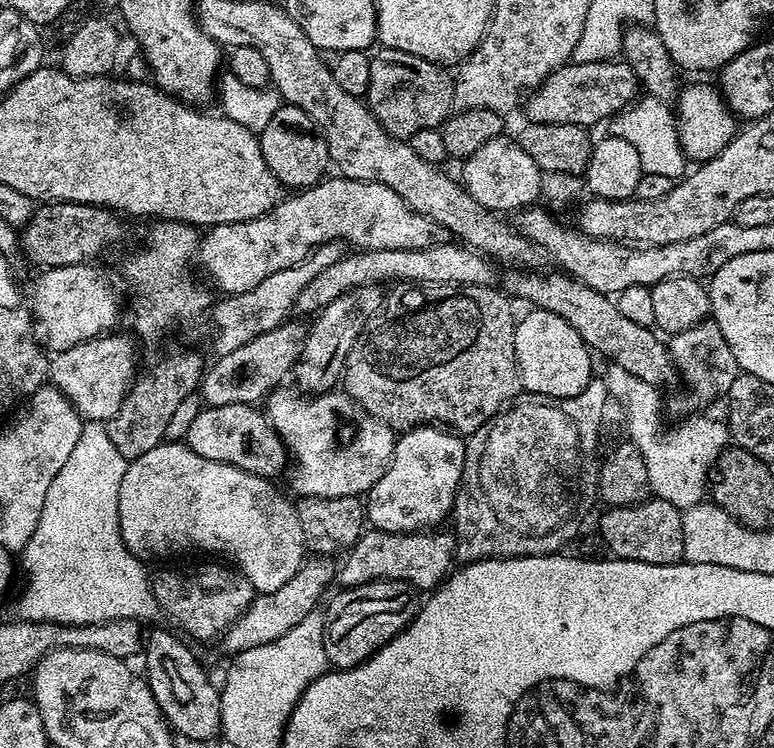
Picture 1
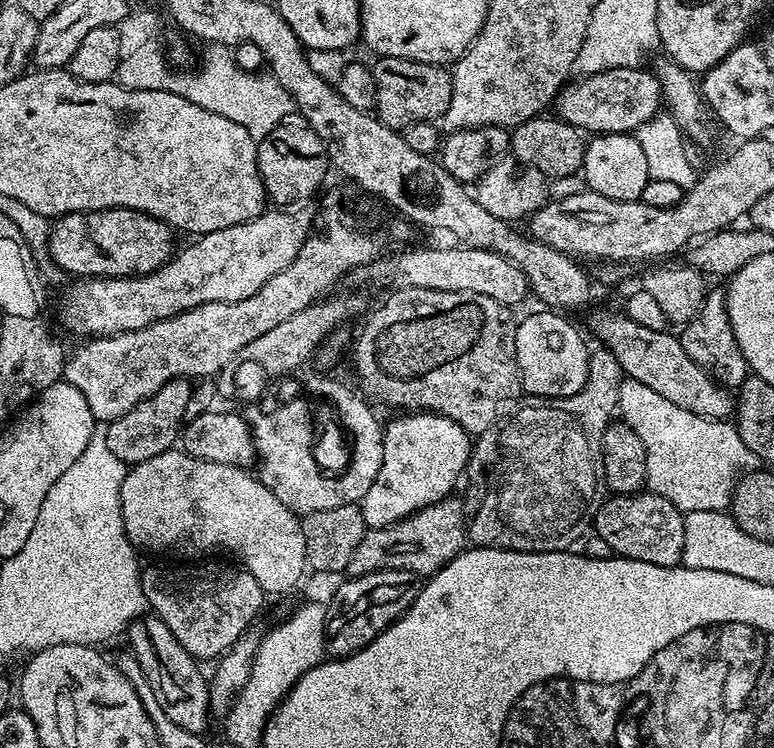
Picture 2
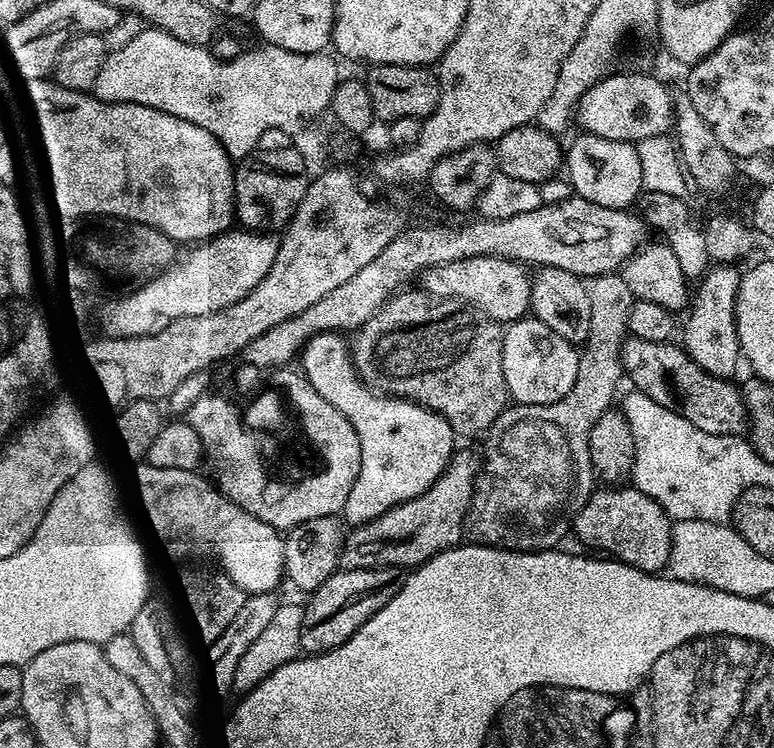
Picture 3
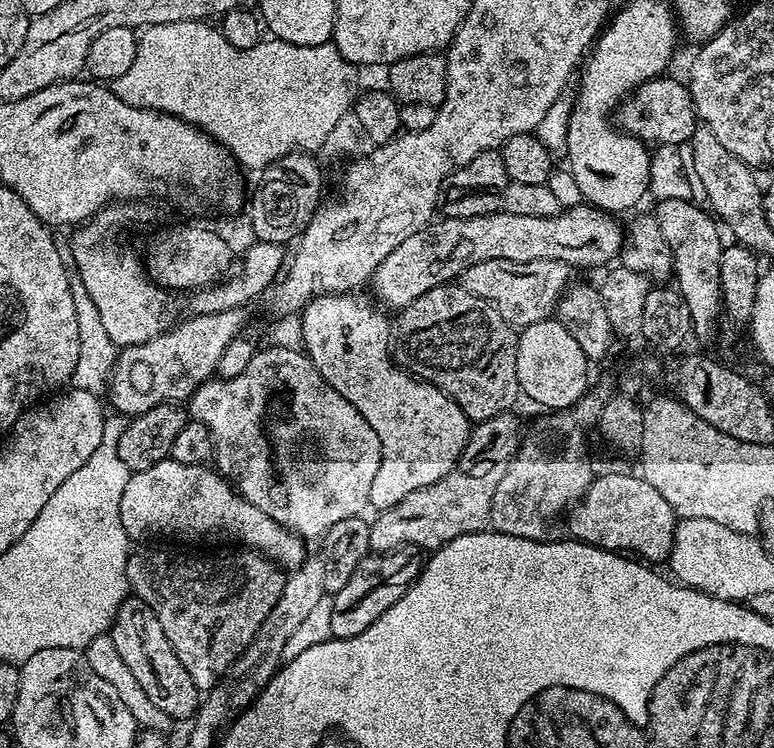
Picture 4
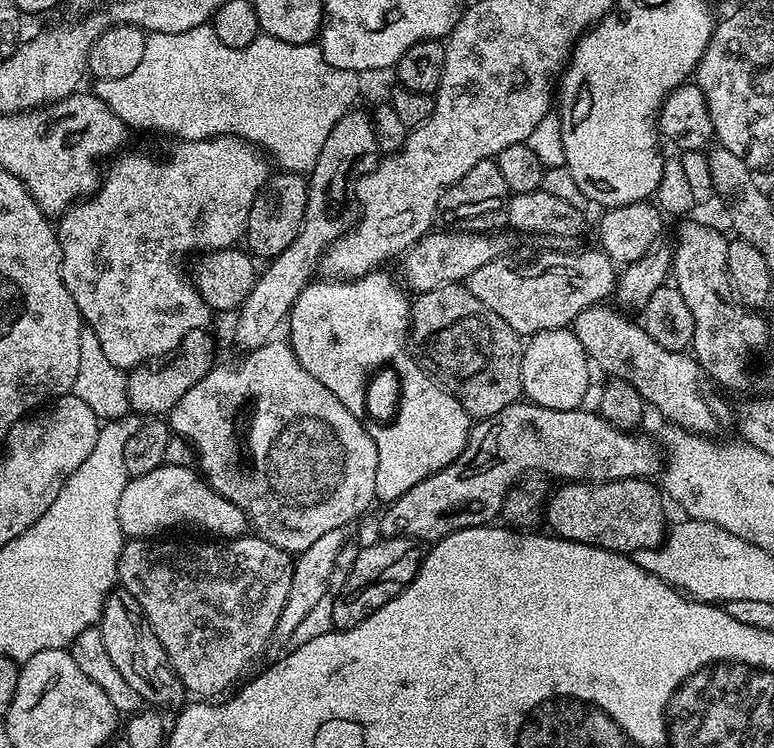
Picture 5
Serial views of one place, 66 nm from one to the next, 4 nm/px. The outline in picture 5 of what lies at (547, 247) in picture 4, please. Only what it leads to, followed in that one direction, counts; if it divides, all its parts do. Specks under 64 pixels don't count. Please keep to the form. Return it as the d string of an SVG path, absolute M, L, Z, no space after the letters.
M439 230L427 232L417 244L413 244L403 253L405 280L403 283L413 293L429 292L447 284L467 281L468 276L474 274L474 270L478 270L478 266L486 266L486 262L501 259L507 253L504 251L507 250L508 244L500 236L467 230L448 231L452 232L439 232Z

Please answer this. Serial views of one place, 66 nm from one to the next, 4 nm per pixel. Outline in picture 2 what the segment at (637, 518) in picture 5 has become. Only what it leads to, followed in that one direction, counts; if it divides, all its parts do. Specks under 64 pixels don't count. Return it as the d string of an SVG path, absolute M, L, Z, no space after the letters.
M641 490L630 496L607 497L609 500L597 507L596 532L617 557L638 562L650 562L654 566L675 568L682 561L684 545L684 518L682 513L664 497L649 490Z

